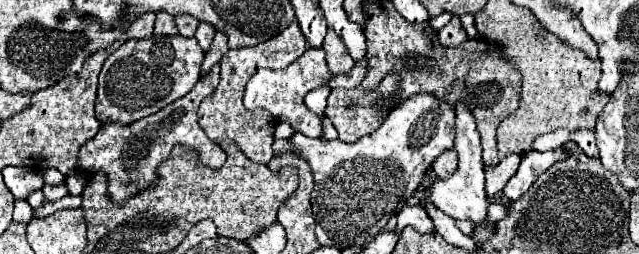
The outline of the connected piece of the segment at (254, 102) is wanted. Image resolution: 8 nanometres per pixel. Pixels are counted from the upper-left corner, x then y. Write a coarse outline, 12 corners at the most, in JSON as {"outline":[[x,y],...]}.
{"outline":[[307,48],[283,70],[257,70],[247,110],[265,108],[309,138],[323,116],[303,98],[331,72],[321,48]]}

